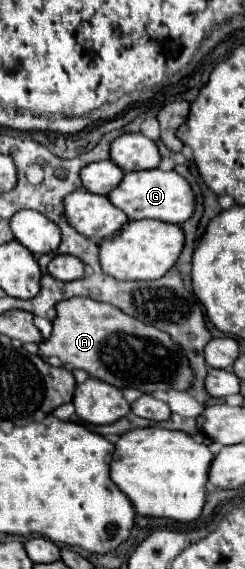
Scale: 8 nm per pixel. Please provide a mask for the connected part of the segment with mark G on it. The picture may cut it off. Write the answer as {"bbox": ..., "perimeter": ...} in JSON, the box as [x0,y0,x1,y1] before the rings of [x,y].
{"bbox":[107,168,195,224],"perimeter":[[[159,168],[153,170],[139,170],[139,172],[125,172],[123,180],[113,188],[107,196],[113,206],[123,210],[129,220],[141,220],[141,218],[155,218],[161,222],[171,224],[183,224],[195,208],[195,196],[191,192],[189,182],[179,176],[175,170],[163,172]]]}

